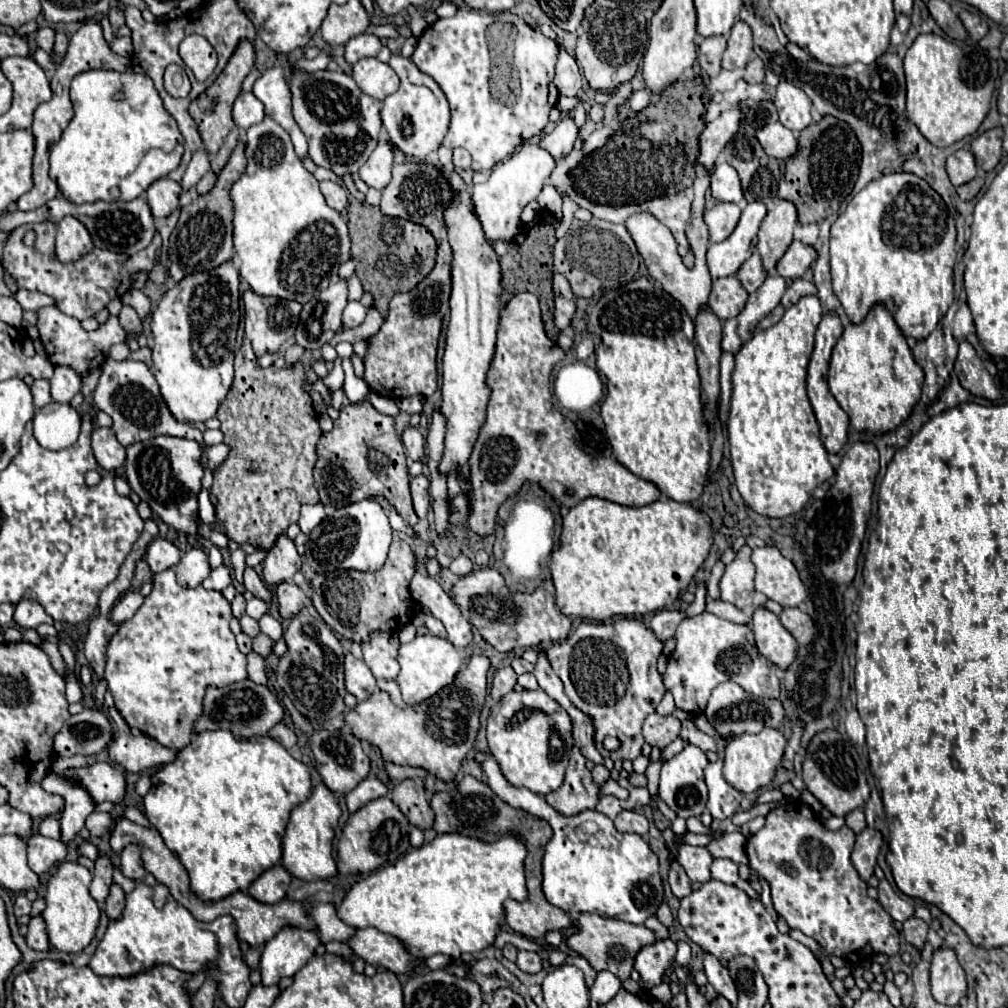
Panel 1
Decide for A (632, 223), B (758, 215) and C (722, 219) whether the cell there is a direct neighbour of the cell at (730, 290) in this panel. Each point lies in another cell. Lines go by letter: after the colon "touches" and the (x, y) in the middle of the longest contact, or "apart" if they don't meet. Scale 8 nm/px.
A: touches (709, 293)
B: touches (724, 276)
C: apart

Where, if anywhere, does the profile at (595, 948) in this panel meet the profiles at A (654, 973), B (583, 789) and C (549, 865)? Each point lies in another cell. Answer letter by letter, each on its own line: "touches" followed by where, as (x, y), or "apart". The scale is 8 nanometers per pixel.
A: touches (640, 949)
B: apart
C: touches (612, 917)

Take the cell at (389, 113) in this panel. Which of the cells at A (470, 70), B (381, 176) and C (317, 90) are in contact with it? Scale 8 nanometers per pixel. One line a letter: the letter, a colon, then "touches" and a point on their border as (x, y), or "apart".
A: touches (442, 92)
B: touches (389, 139)
C: touches (380, 115)

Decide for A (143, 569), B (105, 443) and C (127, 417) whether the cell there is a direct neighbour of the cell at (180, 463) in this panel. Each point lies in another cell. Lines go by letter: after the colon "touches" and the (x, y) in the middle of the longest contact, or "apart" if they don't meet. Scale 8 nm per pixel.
A: apart
B: touches (124, 459)
C: touches (163, 434)

